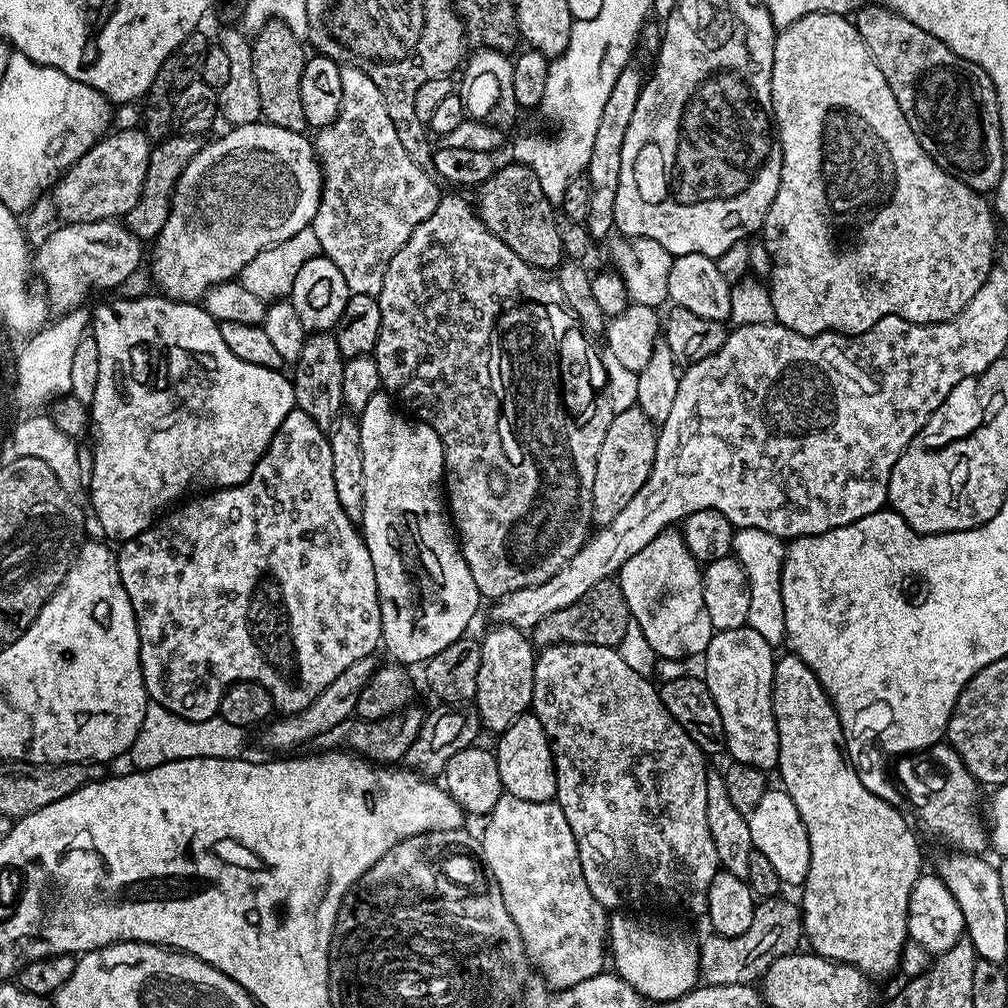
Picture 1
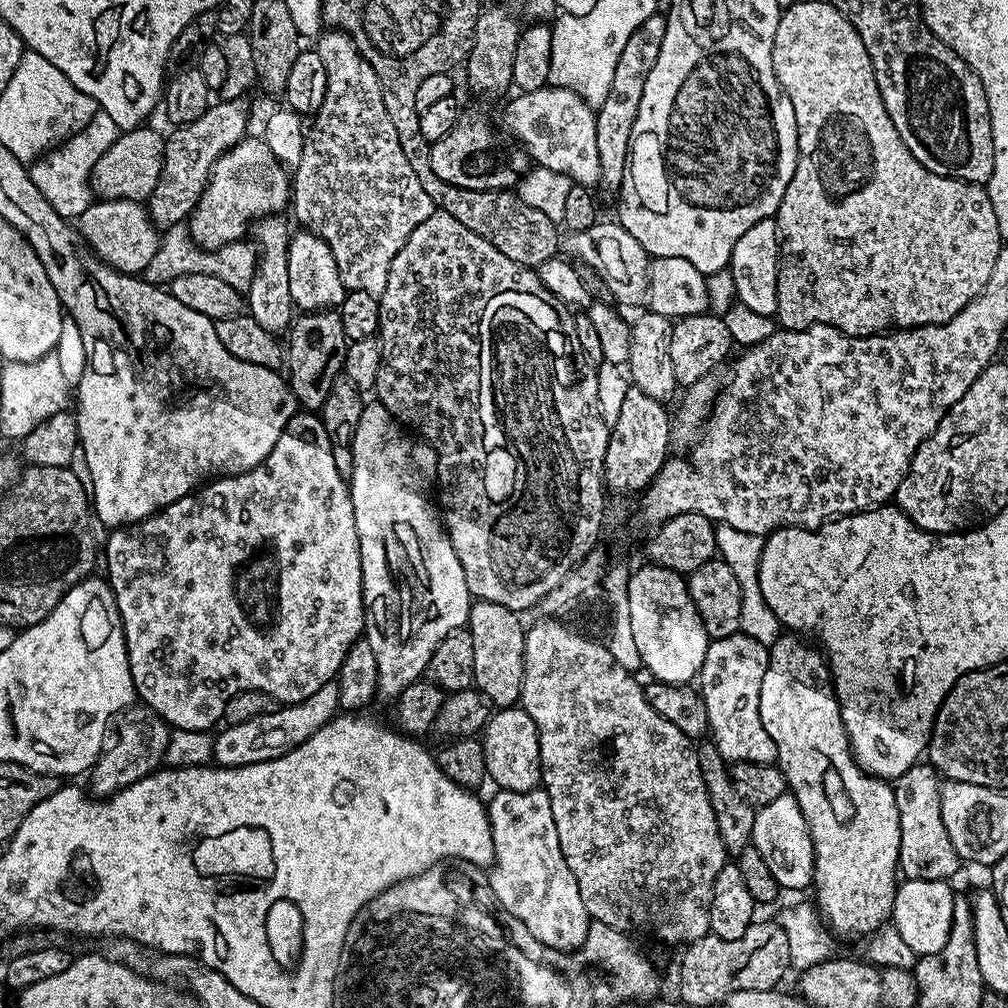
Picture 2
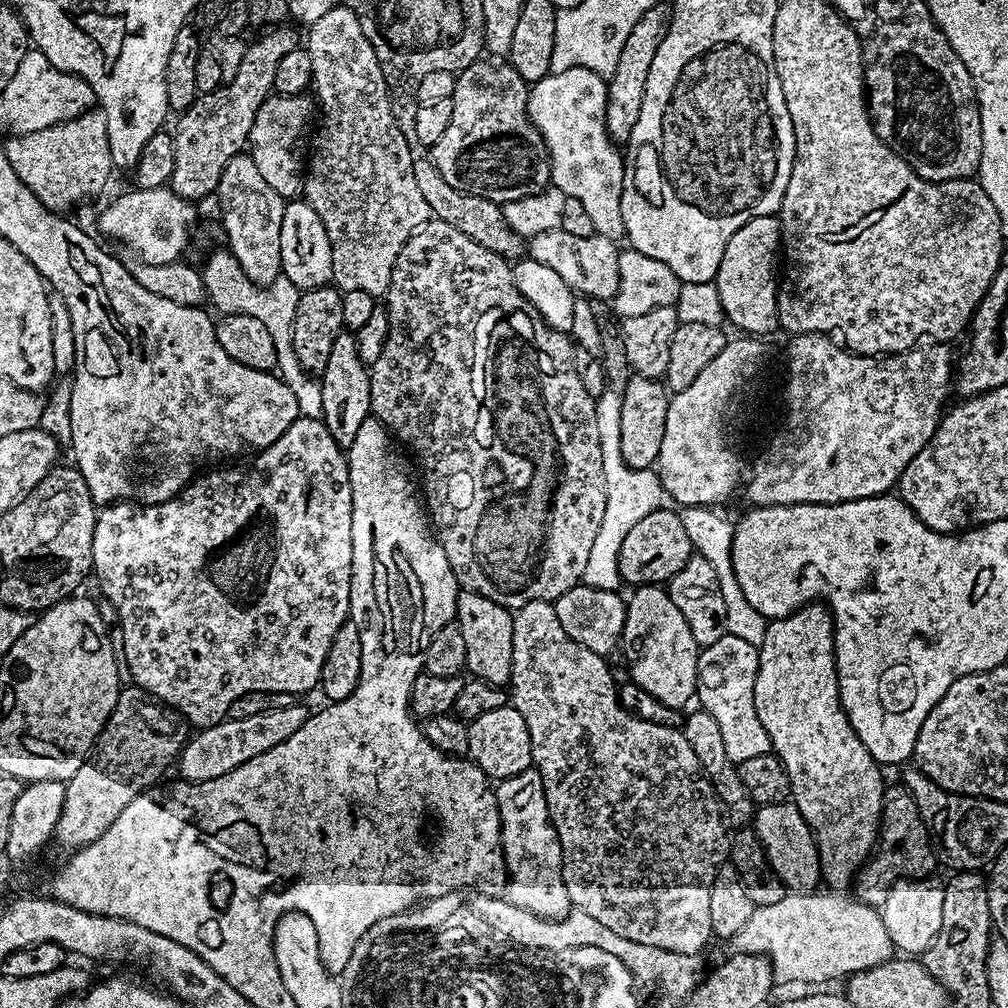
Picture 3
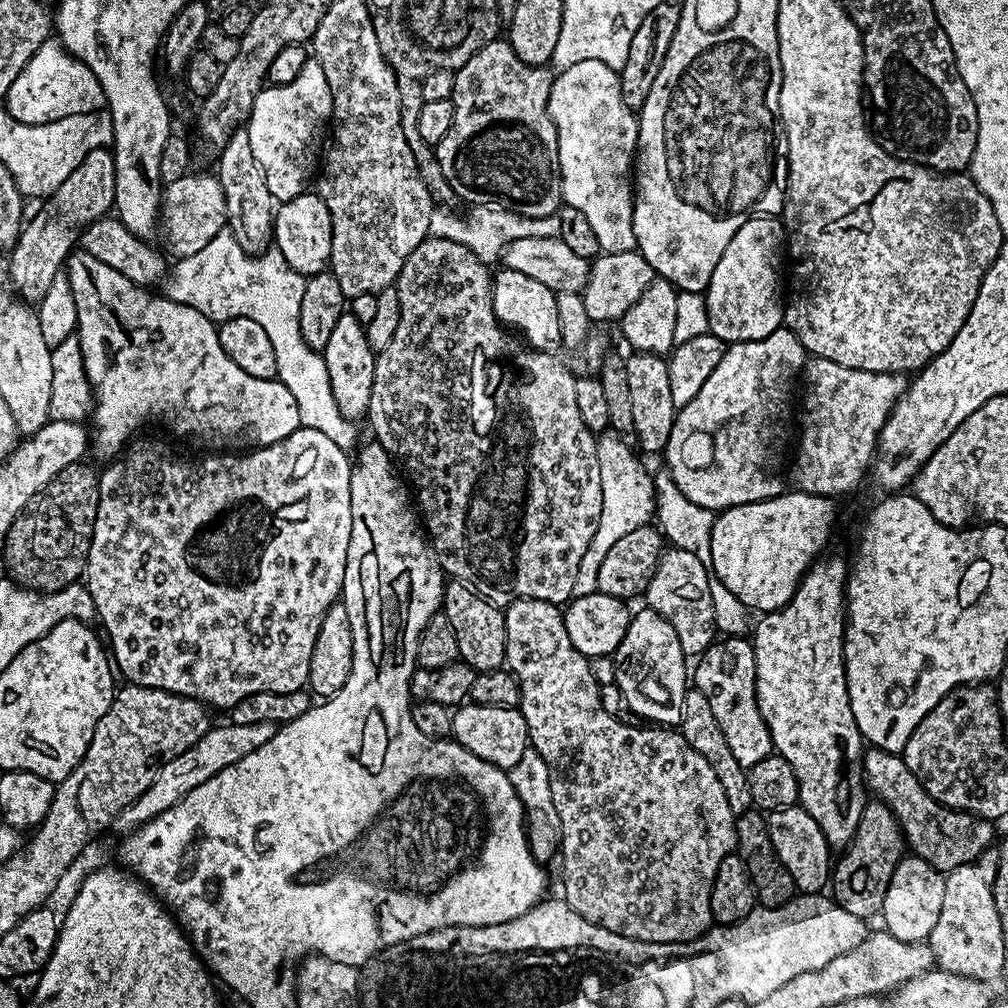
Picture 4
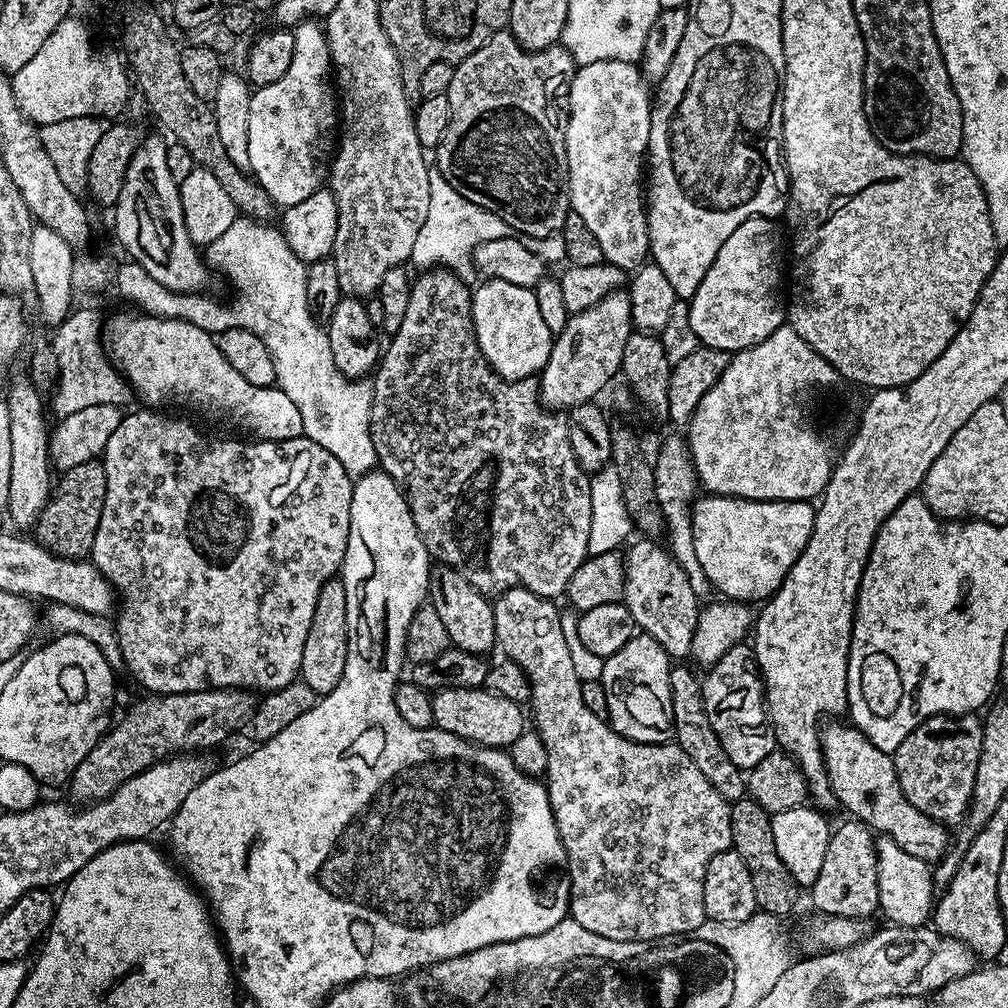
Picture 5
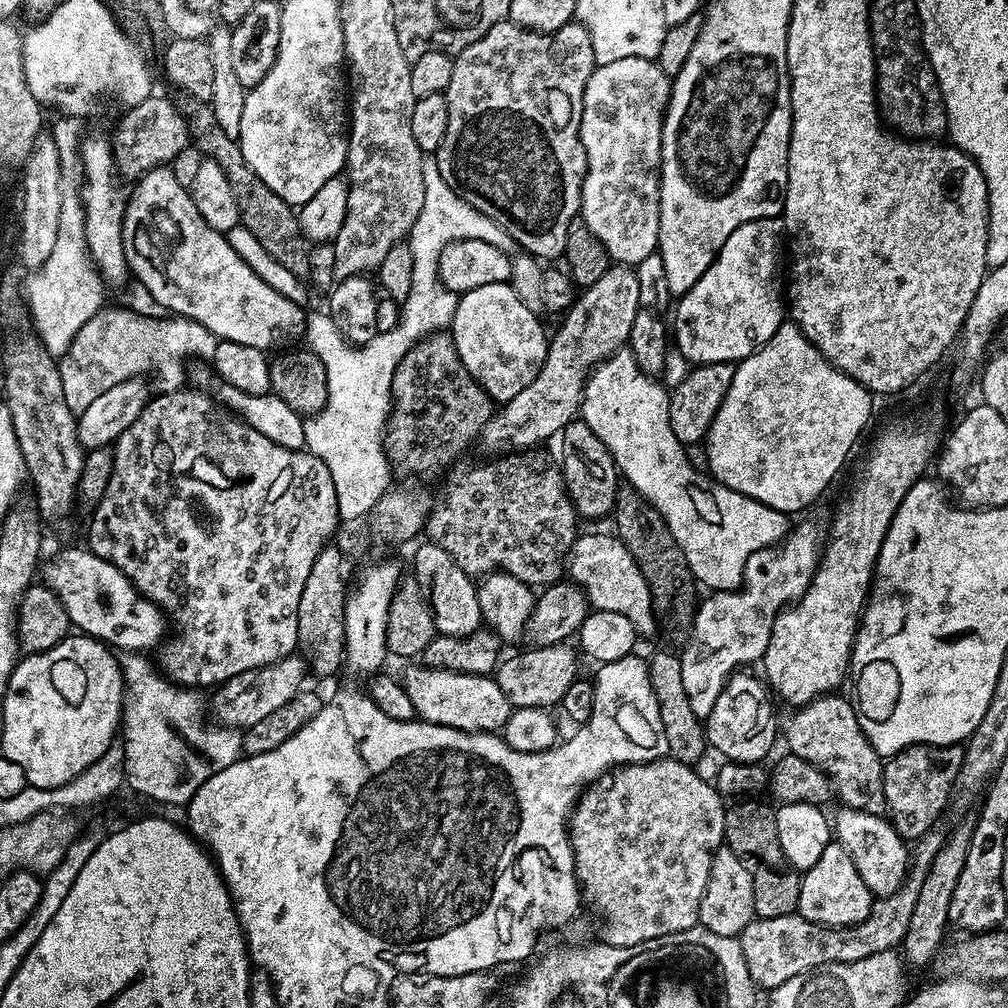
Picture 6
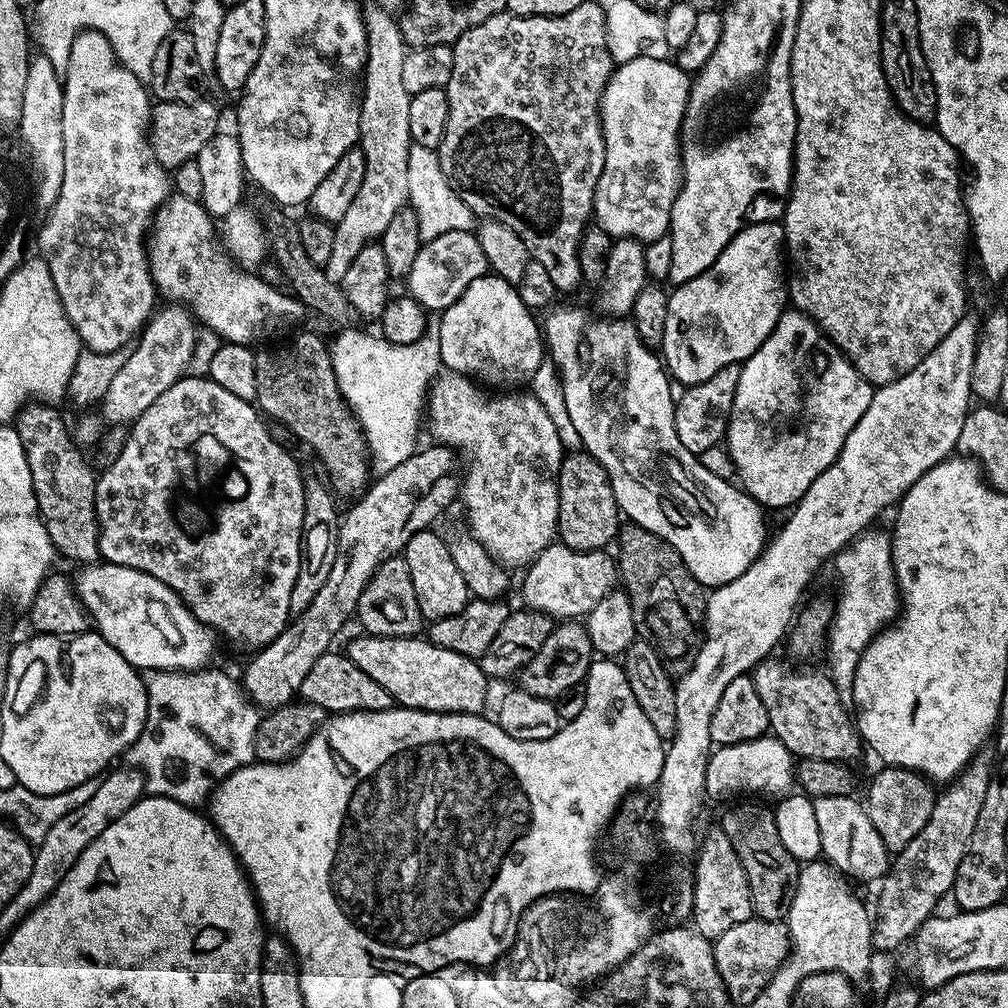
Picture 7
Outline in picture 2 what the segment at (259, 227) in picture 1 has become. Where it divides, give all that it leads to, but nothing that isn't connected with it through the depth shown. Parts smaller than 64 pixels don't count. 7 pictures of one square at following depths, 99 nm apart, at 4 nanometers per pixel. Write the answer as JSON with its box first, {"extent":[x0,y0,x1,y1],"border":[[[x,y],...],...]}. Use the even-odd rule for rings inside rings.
{"extent":[187,138,290,250],"border":[[[245,138],[214,162],[208,185],[187,221],[194,243],[205,250],[221,248],[249,235],[250,225],[266,216],[283,213],[290,204],[290,172],[263,138]]]}

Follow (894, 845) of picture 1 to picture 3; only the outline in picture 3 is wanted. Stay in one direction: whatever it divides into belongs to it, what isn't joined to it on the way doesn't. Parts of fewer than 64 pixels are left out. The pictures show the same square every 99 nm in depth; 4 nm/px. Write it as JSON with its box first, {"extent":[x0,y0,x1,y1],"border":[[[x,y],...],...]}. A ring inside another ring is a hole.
{"extent":[754,603,886,890],"border":[[[827,603],[805,604],[789,616],[773,619],[759,650],[758,678],[754,682],[754,710],[758,710],[758,722],[766,726],[772,752],[786,766],[786,774],[790,774],[790,800],[810,826],[816,840],[823,883],[829,889],[844,890],[847,884],[849,887],[853,883],[856,873],[865,867],[875,849],[886,781],[880,777],[881,765],[868,753],[866,746],[862,746],[840,704],[836,677],[836,630]]]}

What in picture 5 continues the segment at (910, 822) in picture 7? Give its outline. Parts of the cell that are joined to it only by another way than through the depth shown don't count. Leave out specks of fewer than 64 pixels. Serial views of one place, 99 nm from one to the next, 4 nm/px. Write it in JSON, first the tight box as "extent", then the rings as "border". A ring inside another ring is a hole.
{"extent":[891,714,984,826],"border":[[[941,714],[924,720],[891,753],[898,782],[906,798],[922,814],[945,826],[956,826],[968,815],[974,780],[984,741],[984,725],[976,714],[950,716]]]}

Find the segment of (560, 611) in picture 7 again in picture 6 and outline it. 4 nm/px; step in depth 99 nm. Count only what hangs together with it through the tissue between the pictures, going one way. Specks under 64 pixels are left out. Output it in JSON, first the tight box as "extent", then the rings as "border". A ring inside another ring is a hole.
{"extent":[566,532,658,637],"border":[[[600,532],[593,536],[577,535],[566,557],[566,572],[572,583],[584,589],[587,601],[595,611],[617,612],[630,618],[641,637],[657,631],[658,617],[654,611],[652,594],[648,591],[648,583],[644,581],[642,570],[619,536],[603,536]]]}

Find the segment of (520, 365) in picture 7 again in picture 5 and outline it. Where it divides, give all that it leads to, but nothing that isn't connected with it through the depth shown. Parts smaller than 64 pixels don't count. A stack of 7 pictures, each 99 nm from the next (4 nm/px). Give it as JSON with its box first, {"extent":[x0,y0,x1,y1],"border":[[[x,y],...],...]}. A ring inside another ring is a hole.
{"extent":[472,279,554,381],"border":[[[485,279],[472,295],[472,325],[480,352],[506,381],[526,380],[539,375],[550,358],[554,333],[547,329],[532,288],[501,279]]]}

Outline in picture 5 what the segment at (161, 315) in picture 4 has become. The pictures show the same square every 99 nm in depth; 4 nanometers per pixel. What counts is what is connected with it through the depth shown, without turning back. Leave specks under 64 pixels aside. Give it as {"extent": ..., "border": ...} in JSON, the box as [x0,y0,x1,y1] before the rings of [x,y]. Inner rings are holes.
{"extent":[102,310,304,440],"border":[[[131,310],[132,312],[120,312],[117,316],[107,317],[106,323],[102,328],[102,343],[107,351],[107,357],[111,361],[116,371],[123,376],[124,380],[131,388],[131,391],[141,396],[148,406],[164,406],[160,404],[181,404],[184,408],[193,408],[196,412],[201,412],[204,416],[213,416],[216,420],[225,420],[228,424],[233,424],[236,428],[241,428],[241,433],[247,434],[249,437],[258,440],[289,440],[290,438],[298,438],[304,435],[304,427],[302,426],[302,414],[298,410],[298,406],[294,406],[294,402],[290,402],[290,398],[286,398],[286,394],[281,388],[271,387],[263,388],[262,386],[254,386],[254,382],[246,382],[246,378],[242,378],[242,374],[238,374],[238,370],[234,370],[234,366],[230,366],[230,362],[226,362],[226,358],[222,354],[217,337],[213,333],[202,330],[198,326],[194,326],[185,320],[175,320],[174,318],[166,318],[165,316],[150,316],[140,310]]]}

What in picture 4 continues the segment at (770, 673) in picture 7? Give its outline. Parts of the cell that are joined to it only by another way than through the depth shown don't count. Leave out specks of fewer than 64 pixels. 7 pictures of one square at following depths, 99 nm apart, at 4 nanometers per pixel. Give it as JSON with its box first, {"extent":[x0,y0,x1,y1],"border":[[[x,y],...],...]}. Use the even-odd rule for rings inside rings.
{"extent":[862,747,993,872],"border":[[[869,747],[862,757],[862,771],[867,791],[880,799],[899,822],[904,843],[911,855],[922,858],[940,872],[952,872],[958,866],[978,858],[978,854],[982,854],[987,848],[993,847],[993,821],[984,820],[972,812],[948,808],[930,798],[922,782],[918,782],[918,778],[914,778],[914,774],[906,766],[903,755]]]}

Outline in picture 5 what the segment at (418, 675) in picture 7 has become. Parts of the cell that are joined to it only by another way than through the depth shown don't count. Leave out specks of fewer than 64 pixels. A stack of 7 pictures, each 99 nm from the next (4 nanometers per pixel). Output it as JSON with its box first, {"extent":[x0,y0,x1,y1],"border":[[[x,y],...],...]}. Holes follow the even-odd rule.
{"extent":[431,688,526,749],"border":[[[447,688],[435,693],[431,697],[434,710],[434,725],[443,732],[454,734],[471,744],[478,744],[482,748],[511,749],[512,743],[526,730],[526,712],[521,705],[510,702],[510,698],[502,698],[498,694],[489,692],[487,688]]]}

